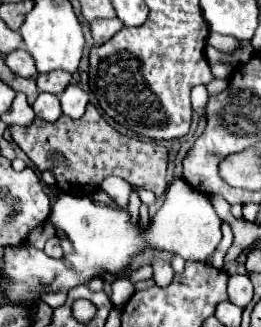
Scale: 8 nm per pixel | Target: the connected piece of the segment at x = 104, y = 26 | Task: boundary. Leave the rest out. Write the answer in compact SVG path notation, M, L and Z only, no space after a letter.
M118 17L116 19L96 19L90 23L90 33L92 33L96 45L102 45L108 39L112 39L122 27L124 27L124 23Z

